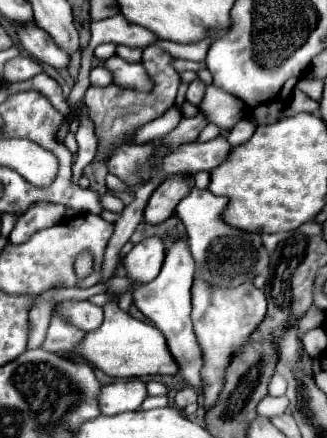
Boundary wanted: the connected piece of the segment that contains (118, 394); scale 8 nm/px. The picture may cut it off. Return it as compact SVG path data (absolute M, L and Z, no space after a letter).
M119 380L99 390L99 410L105 416L139 410L145 398L147 390L141 380Z

